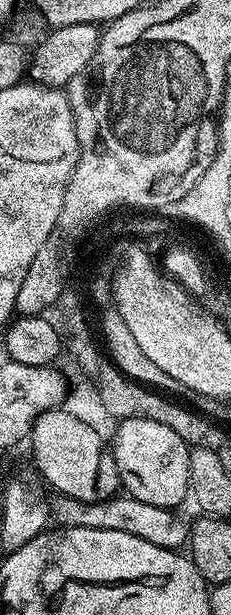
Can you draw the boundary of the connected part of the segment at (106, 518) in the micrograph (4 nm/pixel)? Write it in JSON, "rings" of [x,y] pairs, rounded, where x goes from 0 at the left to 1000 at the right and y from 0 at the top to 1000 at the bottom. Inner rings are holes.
{"rings":[[[498,803],[398,816],[346,816],[329,810],[260,805],[238,805],[225,813],[225,846],[238,854],[364,862],[519,862],[519,868],[623,875],[623,881],[658,881],[658,888],[788,894],[810,889],[823,860],[810,847],[788,847],[771,836],[766,831],[658,823],[541,803]]]}

